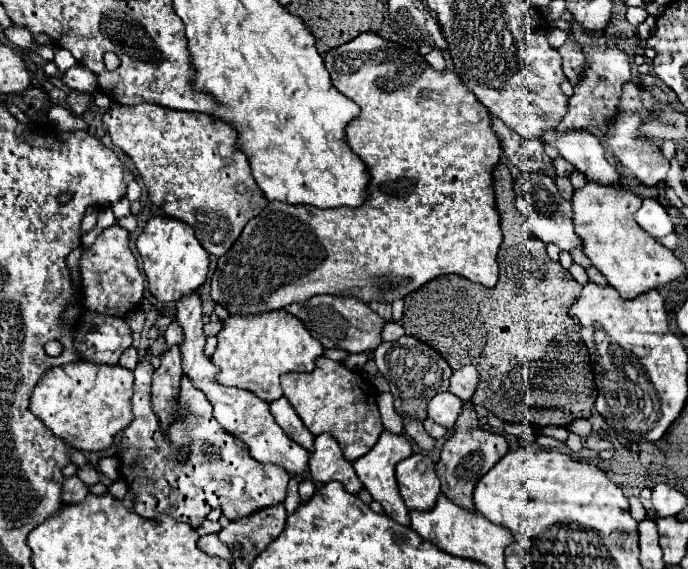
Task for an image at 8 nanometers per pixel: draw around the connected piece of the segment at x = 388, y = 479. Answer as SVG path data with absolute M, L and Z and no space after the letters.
M382 431L378 443L360 459L354 461L354 469L356 469L356 475L358 479L364 483L364 487L370 491L372 499L378 501L382 507L384 507L384 513L388 517L392 517L394 521L400 521L404 525L410 525L410 517L408 517L408 509L398 493L398 485L396 481L392 481L392 469L398 461L410 457L412 453L412 441L408 441L404 435L400 433L392 433L392 431Z

